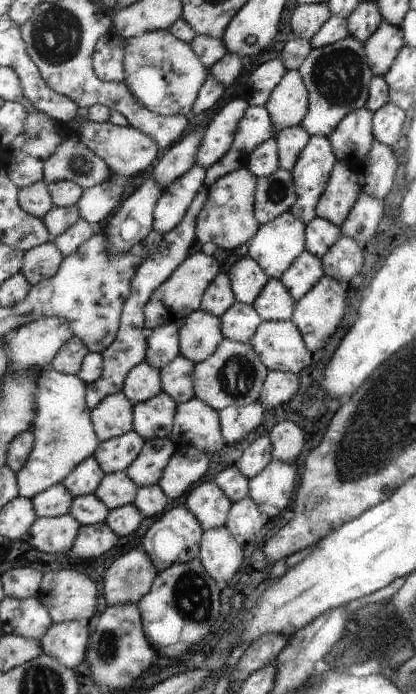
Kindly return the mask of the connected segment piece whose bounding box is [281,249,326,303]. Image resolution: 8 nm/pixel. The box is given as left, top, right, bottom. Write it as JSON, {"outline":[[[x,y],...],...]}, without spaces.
{"outline":[[[305,249],[291,269],[283,275],[281,282],[290,292],[292,299],[298,303],[325,275],[322,260]]]}

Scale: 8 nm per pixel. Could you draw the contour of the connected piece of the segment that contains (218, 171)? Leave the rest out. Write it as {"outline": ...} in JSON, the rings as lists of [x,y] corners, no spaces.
{"outline":[[[249,106],[238,122],[230,150],[216,164],[206,169],[203,186],[209,188],[223,175],[247,166],[254,151],[276,136],[278,128],[268,110],[265,107]]]}

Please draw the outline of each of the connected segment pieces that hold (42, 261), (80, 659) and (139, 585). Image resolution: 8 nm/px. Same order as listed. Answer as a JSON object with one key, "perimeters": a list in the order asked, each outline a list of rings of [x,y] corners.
{"perimeters":[[[[51,240],[26,254],[22,272],[34,286],[61,273],[65,260],[66,254],[60,250],[54,240]]],[[[80,621],[55,623],[41,641],[46,655],[60,659],[68,668],[80,668],[87,660],[90,628]]],[[[142,545],[115,560],[105,578],[108,606],[139,604],[150,594],[161,571],[153,560]]]]}

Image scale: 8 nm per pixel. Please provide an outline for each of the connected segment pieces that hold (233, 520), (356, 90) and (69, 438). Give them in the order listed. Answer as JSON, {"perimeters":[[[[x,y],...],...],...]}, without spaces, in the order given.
{"perimeters":[[[[250,496],[244,498],[244,502],[239,501],[232,503],[226,524],[231,534],[246,544],[254,534],[260,532],[266,521]]],[[[354,36],[345,37],[335,45],[313,48],[302,62],[299,72],[310,92],[310,109],[307,112],[308,118],[303,119],[303,128],[310,136],[322,137],[335,133],[348,113],[366,106],[374,77],[368,65],[364,43],[358,42]]],[[[49,366],[38,380],[38,418],[34,422],[33,432],[36,434],[36,447],[32,457],[22,472],[18,473],[20,495],[30,499],[52,489],[52,486],[64,483],[88,458],[96,455],[102,445],[93,420],[93,411],[88,406],[87,383],[80,377],[59,372]]]]}

